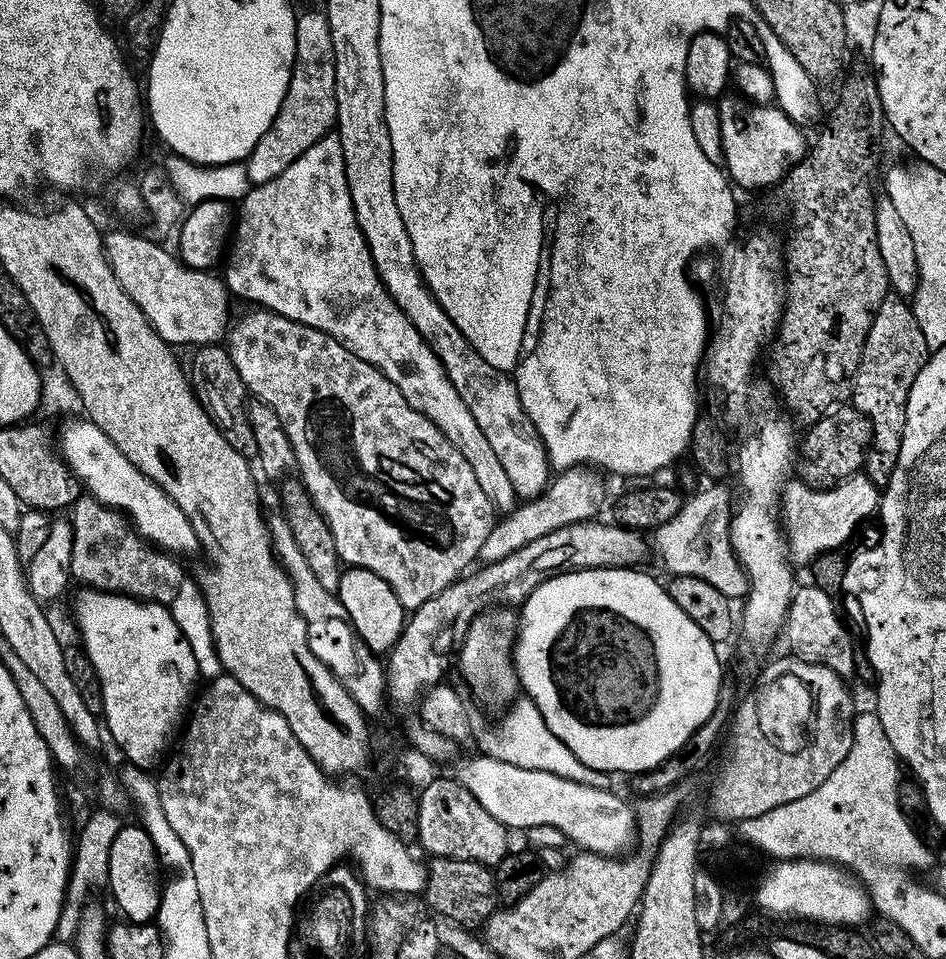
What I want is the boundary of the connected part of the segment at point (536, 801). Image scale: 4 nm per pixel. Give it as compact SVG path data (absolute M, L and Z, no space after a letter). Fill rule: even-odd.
M483 754L462 761L454 772L454 779L466 786L466 790L509 830L558 826L558 830L564 832L565 841L572 843L573 840L577 849L613 858L619 857L631 840L633 843L638 832L635 807L608 788L586 786L542 770L526 770Z

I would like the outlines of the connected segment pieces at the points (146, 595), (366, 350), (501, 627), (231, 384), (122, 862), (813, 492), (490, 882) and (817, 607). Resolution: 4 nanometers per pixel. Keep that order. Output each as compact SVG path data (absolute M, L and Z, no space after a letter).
M82 494L70 509L73 534L73 557L70 558L71 579L85 588L96 588L100 592L121 592L136 600L151 600L154 604L171 605L178 586L186 578L184 568L175 555L169 554L144 539L132 526L122 511L117 511L89 494Z
M329 134L314 142L314 146L310 146L302 158L290 162L290 166L286 166L278 178L270 178L270 182L249 187L244 199L239 201L234 216L234 231L223 268L222 279L233 297L241 296L249 300L249 305L266 308L269 312L277 312L294 322L302 322L330 334L342 342L346 350L358 354L362 362L370 362L379 372L386 374L386 378L390 378L398 390L402 390L402 398L406 398L414 410L430 418L438 430L450 438L466 462L470 462L474 478L478 478L478 486L482 486L486 498L492 500L495 511L507 514L517 507L518 497L514 486L510 486L510 477L506 475L502 462L498 462L486 434L482 434L478 422L474 422L474 414L470 414L465 400L459 396L458 390L454 390L450 378L446 378L446 370L442 362L438 362L434 350L426 346L414 322L402 314L380 281L374 258L370 256L366 238L354 214L339 135Z
M489 606L476 615L459 646L460 672L477 702L486 708L504 710L521 691L516 673L514 649L518 631L518 612L512 606Z
M223 343L205 344L197 347L192 356L192 372L190 368L190 383L192 391L200 405L208 412L208 417L216 423L216 427L244 456L252 458L256 456L258 442L254 442L254 430L248 421L248 402L250 393L248 387L242 382L234 362L230 358L227 347Z
M123 826L110 847L109 878L107 891L112 891L112 900L120 907L125 921L133 924L146 924L155 921L160 914L162 895L162 865L156 855L156 847L150 834L143 826Z
M864 472L856 473L829 488L820 489L808 486L799 478L786 480L784 487L781 488L780 517L791 561L795 565L806 566L823 553L841 549L844 546L842 544L853 534L858 524L879 509L881 498L879 487Z
M437 856L427 865L426 903L435 915L450 918L469 930L476 930L498 910L497 877L486 864Z
M797 587L793 591L788 607L788 619L782 629L783 635L788 635L788 644L792 647L789 648L791 655L797 660L824 664L839 676L851 677L851 672L856 668L856 652L852 649L852 640L848 637L843 622L836 617L837 601L821 588L807 587Z

